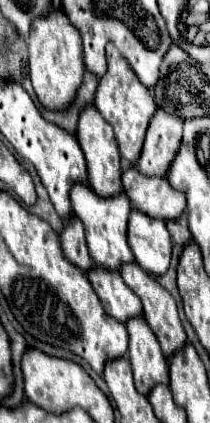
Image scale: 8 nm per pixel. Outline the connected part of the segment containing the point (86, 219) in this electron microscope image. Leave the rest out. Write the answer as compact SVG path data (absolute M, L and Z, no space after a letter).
M85 182L73 184L69 196L71 196L73 212L81 218L81 222L85 226L89 254L95 260L95 264L109 268L109 270L119 270L119 266L123 262L133 262L135 258L133 258L131 248L127 244L127 218L129 218L129 212L131 212L129 198L123 192L117 194L117 196L111 196L111 198L97 196L89 188L89 184L85 184Z

